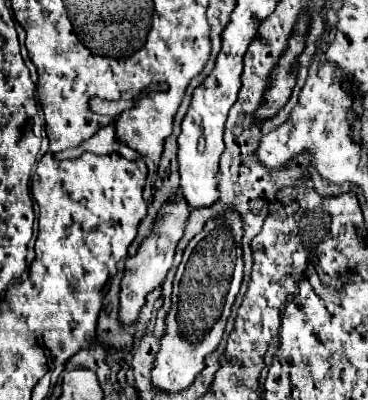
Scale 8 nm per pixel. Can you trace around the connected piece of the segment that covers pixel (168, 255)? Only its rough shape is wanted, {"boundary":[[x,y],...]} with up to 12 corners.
{"boundary":[[178,193],[126,261],[120,323],[136,323],[164,281],[190,209]]}

